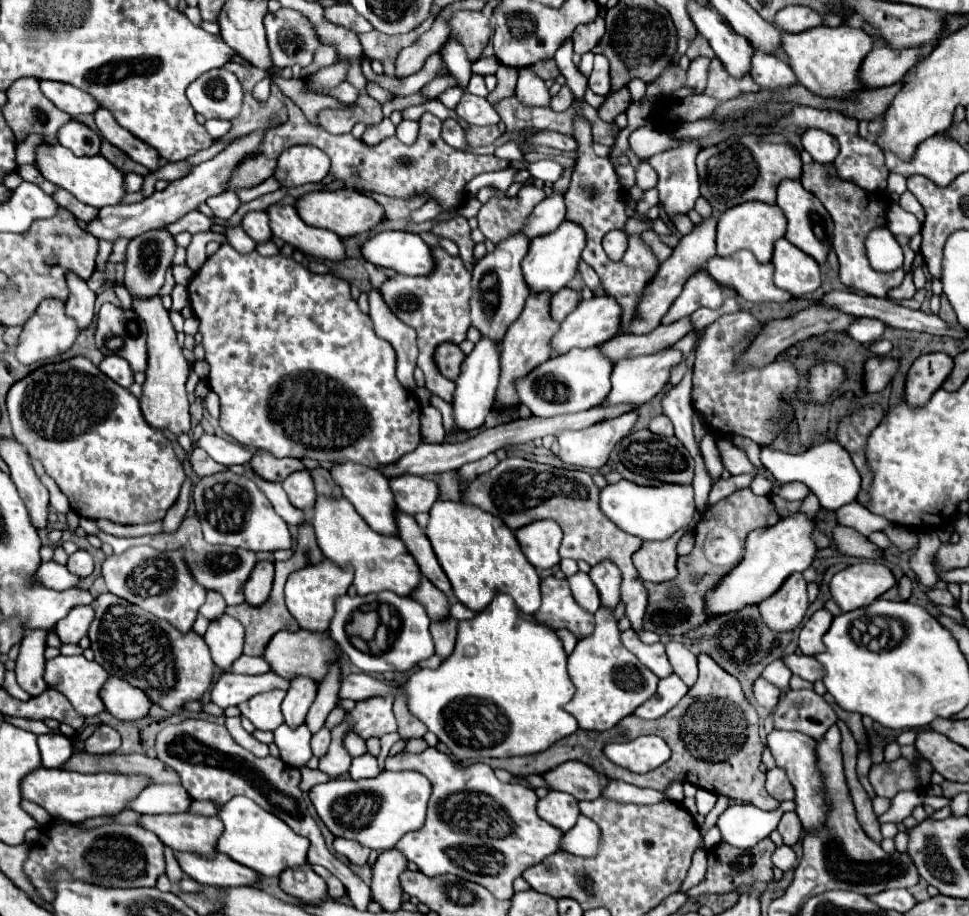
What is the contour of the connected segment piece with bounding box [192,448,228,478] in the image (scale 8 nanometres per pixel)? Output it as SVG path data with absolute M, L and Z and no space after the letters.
M194 448L192 452L192 468L194 468L194 474L198 474L200 478L204 476L210 476L210 474L216 474L216 472L222 472L222 470L228 470L226 466L214 462L206 452L202 452L200 448Z

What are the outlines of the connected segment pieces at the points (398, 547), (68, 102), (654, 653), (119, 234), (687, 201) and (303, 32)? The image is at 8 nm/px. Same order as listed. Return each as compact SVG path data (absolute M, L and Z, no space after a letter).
M318 496L312 512L312 526L316 530L316 538L324 556L340 568L352 566L354 586L360 596L382 592L382 590L392 590L400 596L410 596L414 586L418 586L422 574L416 560L406 550L404 542L398 536L382 538L382 534L370 530L364 518L356 514L354 506L344 496L340 498Z
M42 80L40 88L60 110L64 110L70 116L94 114L100 108L96 98L92 98L90 94L84 94L76 86L70 86L70 84L64 84L64 82Z
M626 630L622 632L622 644L644 664L648 666L658 678L666 678L672 674L672 666L666 658L664 652L664 644L644 644L638 640L638 636L634 634L634 630Z
M264 130L252 132L248 136L240 136L236 140L232 140L232 144L222 150L218 156L214 156L212 160L206 160L202 164L198 164L188 176L170 182L170 186L162 192L154 192L150 198L138 202L138 204L118 204L118 206L104 206L98 214L96 220L92 220L88 224L88 232L96 238L104 238L110 242L116 242L118 238L136 238L148 230L154 228L164 228L166 224L176 222L178 218L182 218L184 214L198 210L200 202L206 202L210 196L216 196L220 192L224 192L228 178L232 176L232 172L236 170L236 166L240 164L240 160L248 154L252 154L260 142L262 142Z
M686 140L686 142L688 144L682 144L676 150L654 154L648 160L648 164L658 174L656 190L658 190L658 196L660 196L660 204L664 206L664 212L666 212L670 222L680 214L688 214L694 208L694 204L700 196L700 182L698 182L698 172L696 172L696 156L700 152L700 146L694 140Z
M280 8L278 12L268 12L264 16L264 26L266 26L266 38L270 46L270 60L274 68L284 68L284 66L308 66L314 58L314 50L320 46L316 32L312 24L296 10Z

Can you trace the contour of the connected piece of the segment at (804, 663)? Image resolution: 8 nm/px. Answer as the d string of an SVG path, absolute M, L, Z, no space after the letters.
M790 654L790 656L784 656L784 662L786 666L798 674L800 678L808 680L808 682L816 682L816 680L822 680L822 666L820 662L814 658L814 656L804 656L804 654Z

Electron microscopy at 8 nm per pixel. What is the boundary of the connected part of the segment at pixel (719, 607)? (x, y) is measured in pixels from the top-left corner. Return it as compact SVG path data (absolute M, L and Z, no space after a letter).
M796 512L786 518L780 518L780 522L772 528L750 532L746 538L742 562L726 576L722 576L704 596L706 622L722 614L740 612L746 606L758 606L762 600L774 594L790 574L804 572L812 564L816 554L816 544L810 538L814 526L816 524L810 522L804 514Z

